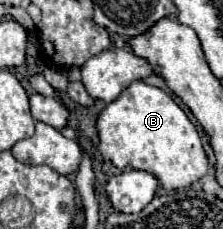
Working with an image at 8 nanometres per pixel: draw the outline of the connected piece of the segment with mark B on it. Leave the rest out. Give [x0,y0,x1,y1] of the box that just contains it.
[97,81,207,189]

